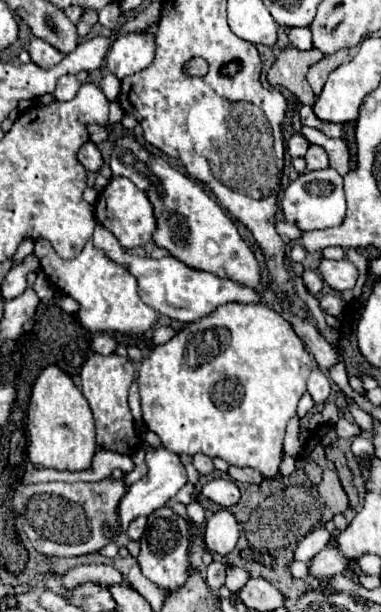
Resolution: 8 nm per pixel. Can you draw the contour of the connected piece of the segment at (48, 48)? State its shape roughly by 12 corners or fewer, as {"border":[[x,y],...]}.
{"border":[[33,38],[29,56],[39,68],[53,68],[63,54]]}

